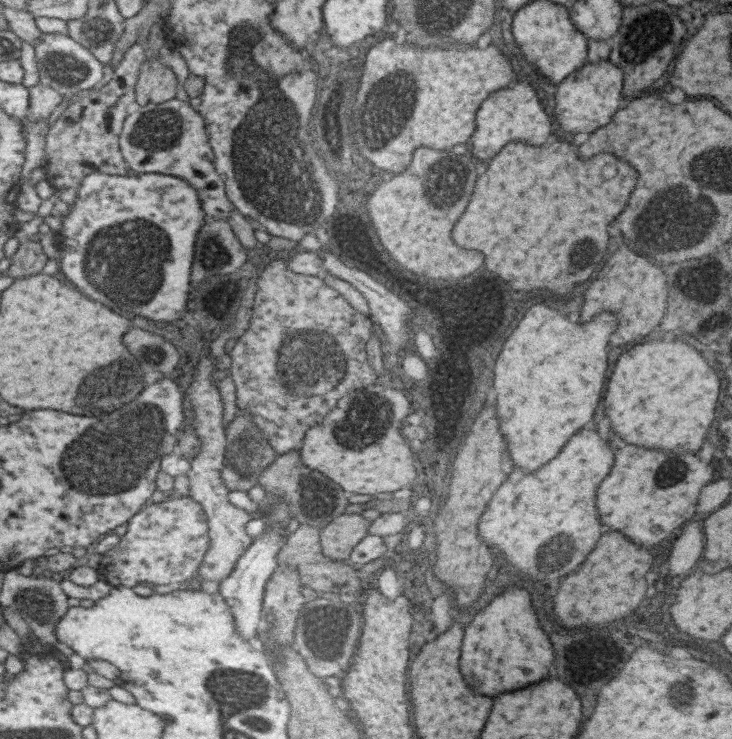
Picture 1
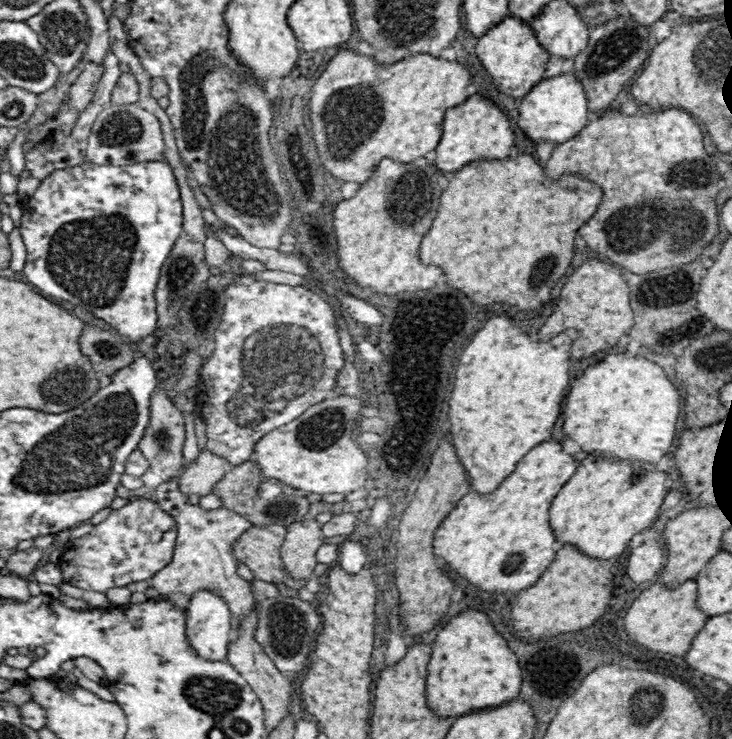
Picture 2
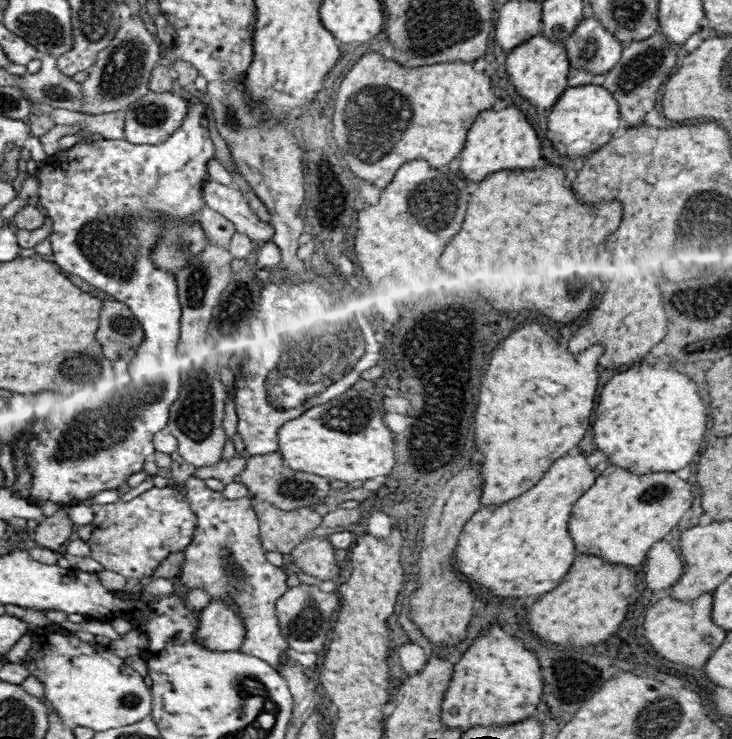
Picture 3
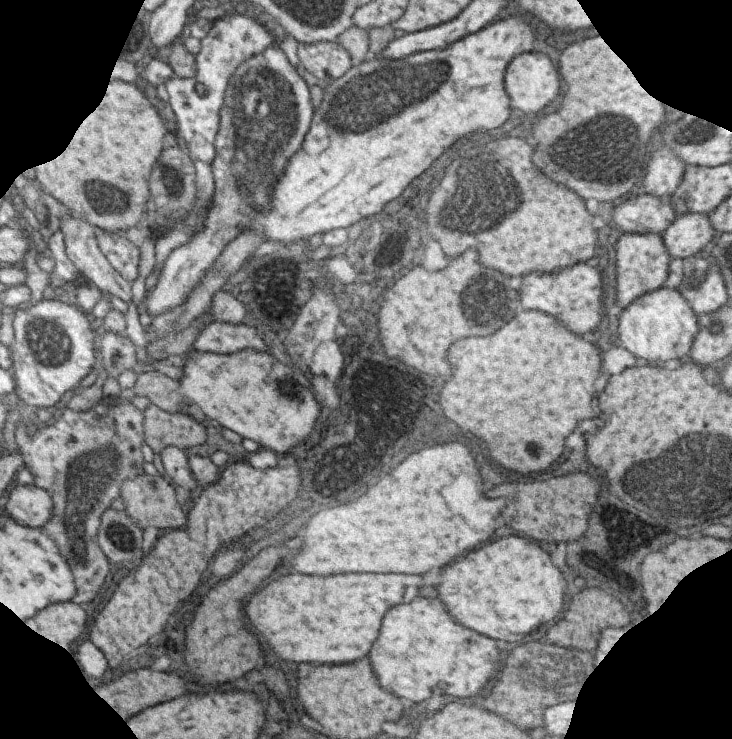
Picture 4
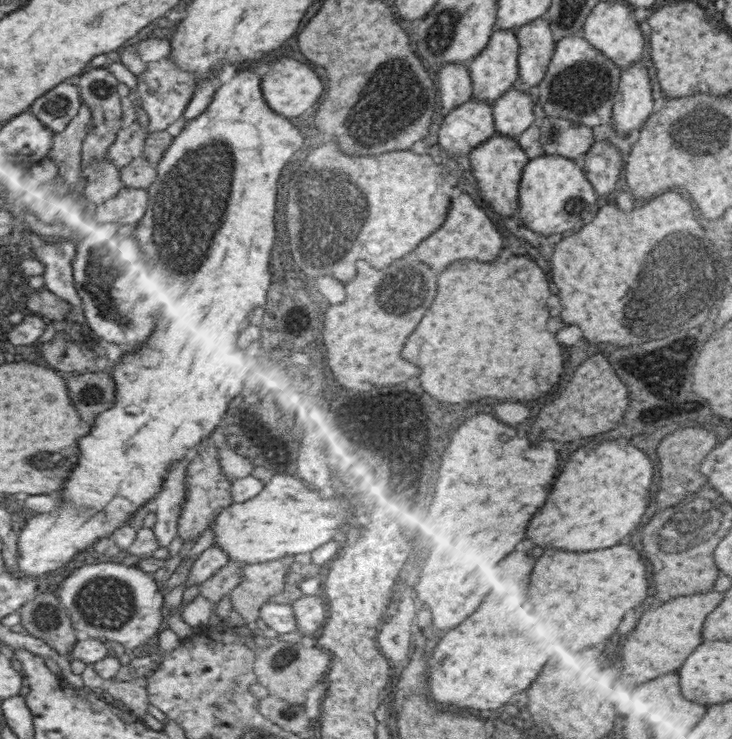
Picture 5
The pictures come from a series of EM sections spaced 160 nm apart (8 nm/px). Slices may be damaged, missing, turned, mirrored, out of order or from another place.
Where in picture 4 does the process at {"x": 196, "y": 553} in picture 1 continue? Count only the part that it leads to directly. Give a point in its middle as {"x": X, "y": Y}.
{"x": 53, "y": 345}

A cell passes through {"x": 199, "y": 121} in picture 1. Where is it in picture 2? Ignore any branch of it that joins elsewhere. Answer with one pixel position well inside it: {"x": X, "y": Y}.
{"x": 124, "y": 135}

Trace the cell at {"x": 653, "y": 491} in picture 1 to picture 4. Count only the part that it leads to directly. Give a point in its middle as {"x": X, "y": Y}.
{"x": 422, "y": 649}

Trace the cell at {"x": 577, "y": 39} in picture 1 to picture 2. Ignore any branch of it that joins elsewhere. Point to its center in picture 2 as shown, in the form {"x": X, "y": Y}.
{"x": 510, "y": 56}

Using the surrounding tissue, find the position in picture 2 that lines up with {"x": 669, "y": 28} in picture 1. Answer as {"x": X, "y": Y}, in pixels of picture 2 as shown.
{"x": 641, "y": 26}

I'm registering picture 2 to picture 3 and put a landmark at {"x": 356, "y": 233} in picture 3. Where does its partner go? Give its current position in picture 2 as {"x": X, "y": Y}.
{"x": 324, "y": 246}

